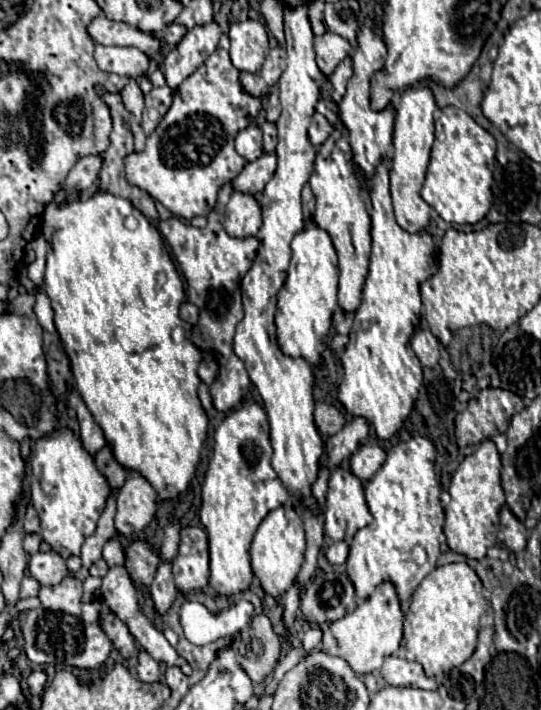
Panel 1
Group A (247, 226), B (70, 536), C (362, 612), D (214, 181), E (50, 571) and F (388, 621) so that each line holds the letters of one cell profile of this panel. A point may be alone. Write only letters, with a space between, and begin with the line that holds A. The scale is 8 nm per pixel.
A
B
C F
D
E

